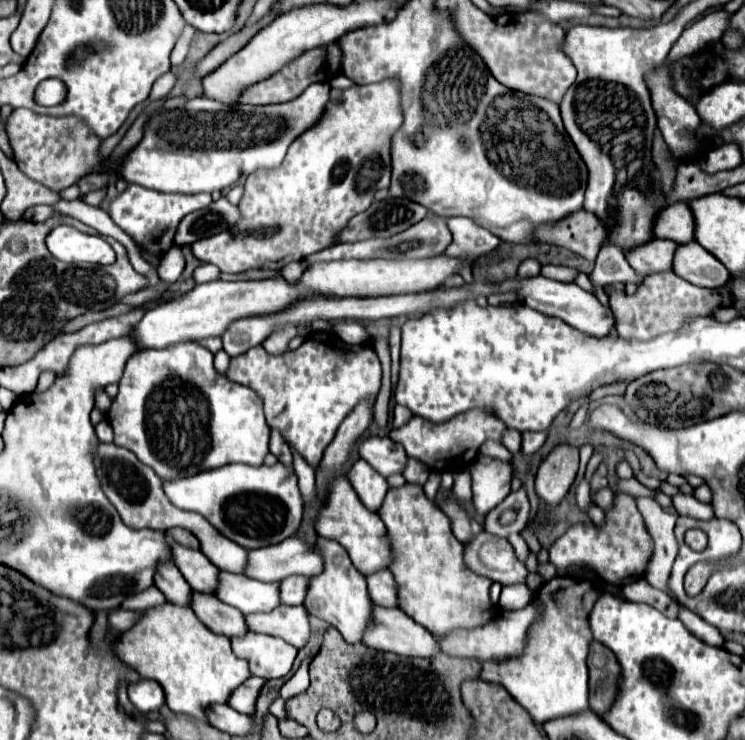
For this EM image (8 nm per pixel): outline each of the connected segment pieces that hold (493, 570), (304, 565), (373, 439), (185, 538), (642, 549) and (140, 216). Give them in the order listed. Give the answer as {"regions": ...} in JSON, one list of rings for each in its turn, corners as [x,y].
{"regions":[[[[483,529],[471,539],[471,543],[465,543],[463,555],[467,567],[477,575],[489,577],[501,585],[525,583],[527,569],[517,559],[511,543],[503,537],[491,535]]],[[[291,537],[279,545],[253,549],[247,555],[247,575],[279,583],[291,575],[313,577],[323,571],[323,559],[313,547],[307,547],[301,539]]],[[[369,435],[357,443],[359,457],[365,459],[377,473],[389,477],[393,473],[401,473],[407,461],[407,453],[399,443],[393,443],[389,437]]],[[[171,529],[171,531],[167,531],[167,535],[171,535],[179,545],[185,545],[185,547],[191,547],[191,549],[199,549],[199,541],[197,541],[197,537],[191,533],[191,531],[187,531],[187,529]]],[[[629,495],[615,497],[615,507],[611,507],[611,511],[605,511],[603,525],[575,523],[549,549],[549,561],[559,569],[559,573],[565,573],[565,569],[571,565],[593,567],[607,583],[613,585],[625,585],[635,579],[641,579],[649,557],[651,557],[651,535],[647,535],[635,499]]],[[[129,185],[117,199],[111,201],[109,205],[109,217],[127,233],[131,235],[137,245],[153,255],[163,255],[165,249],[173,245],[175,229],[179,221],[197,209],[203,209],[211,203],[209,193],[199,193],[199,195],[181,195],[181,193],[159,193],[145,189],[141,185]]]]}

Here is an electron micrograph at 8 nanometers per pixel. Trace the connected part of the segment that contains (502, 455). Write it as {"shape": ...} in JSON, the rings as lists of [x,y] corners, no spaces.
{"shape":[[[485,441],[479,449],[481,455],[493,457],[493,459],[501,459],[501,461],[511,461],[511,453],[499,443],[499,441]]]}

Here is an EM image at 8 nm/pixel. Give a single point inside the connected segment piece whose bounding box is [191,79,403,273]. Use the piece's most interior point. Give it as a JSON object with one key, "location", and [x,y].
{"location":[330,173]}

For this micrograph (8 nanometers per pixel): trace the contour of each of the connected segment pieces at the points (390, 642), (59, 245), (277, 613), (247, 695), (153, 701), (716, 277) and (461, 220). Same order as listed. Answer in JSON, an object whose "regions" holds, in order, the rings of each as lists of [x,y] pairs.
{"regions":[[[[375,607],[375,623],[363,635],[363,645],[405,657],[433,657],[439,653],[435,635],[397,607]]],[[[59,225],[47,235],[47,249],[65,263],[109,265],[115,261],[115,253],[107,241],[67,225]]],[[[279,605],[271,613],[259,613],[259,615],[245,615],[247,627],[255,633],[267,633],[273,637],[279,637],[297,649],[301,649],[309,641],[309,613],[303,605],[291,607],[291,605]]],[[[249,677],[243,685],[239,685],[235,691],[231,691],[231,699],[227,699],[227,705],[239,713],[251,715],[255,709],[255,699],[257,699],[263,683],[265,683],[265,679]]],[[[139,679],[139,681],[127,685],[127,693],[129,693],[131,703],[141,713],[157,711],[165,703],[165,693],[163,693],[163,689],[161,689],[161,685],[157,681]]],[[[697,243],[677,245],[673,273],[697,287],[709,289],[717,289],[729,279],[729,271],[725,269],[725,265]]],[[[451,217],[451,219],[447,219],[447,225],[453,233],[451,245],[445,249],[445,255],[449,255],[449,257],[475,259],[479,255],[493,251],[501,243],[495,235],[491,235],[487,229],[475,225],[467,217]]]]}

